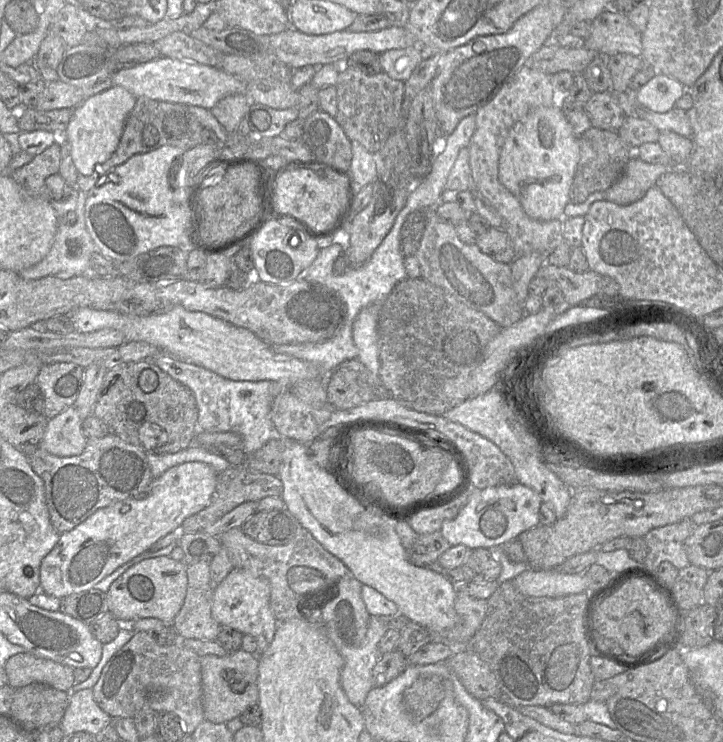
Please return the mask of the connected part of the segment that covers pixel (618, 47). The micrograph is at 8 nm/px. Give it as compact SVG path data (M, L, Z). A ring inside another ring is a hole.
M610 8L591 22L585 47L599 55L630 54L642 57L642 33L631 24L627 14Z

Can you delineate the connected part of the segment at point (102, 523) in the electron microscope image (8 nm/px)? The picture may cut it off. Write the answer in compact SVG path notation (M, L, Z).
M185 462L169 468L154 479L146 495L128 498L98 509L74 529L61 534L58 543L43 558L40 566L41 591L62 599L93 588L117 568L148 551L158 540L181 526L186 518L207 507L215 491L217 474L210 465L203 462Z

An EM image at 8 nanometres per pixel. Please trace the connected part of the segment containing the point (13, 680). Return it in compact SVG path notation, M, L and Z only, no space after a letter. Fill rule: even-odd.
M30 652L18 653L10 657L4 667L8 685L13 689L31 683L42 683L55 689L68 691L74 683L74 668L39 658Z

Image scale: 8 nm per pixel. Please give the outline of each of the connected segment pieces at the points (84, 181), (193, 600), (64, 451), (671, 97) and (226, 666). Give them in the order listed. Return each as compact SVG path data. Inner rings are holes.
M144 96L138 97L134 108L125 121L123 134L116 151L107 161L98 165L91 175L79 174L75 188L88 193L102 175L125 163L133 155L148 153L167 145L185 151L189 150L202 143L202 129L203 127L188 110L187 105L153 100Z
M210 563L187 565L187 592L183 605L174 618L173 626L180 639L216 640L221 625L212 617L214 584Z
M70 406L48 420L39 448L55 456L69 457L81 454L86 443L82 419L75 407Z
M656 74L635 92L635 100L641 107L657 113L666 113L675 107L676 101L681 98L686 91L687 89L676 79L663 74Z
M242 649L229 652L225 656L207 655L201 659L202 702L205 720L218 724L227 723L239 717L249 706L258 703L258 666L259 657Z

